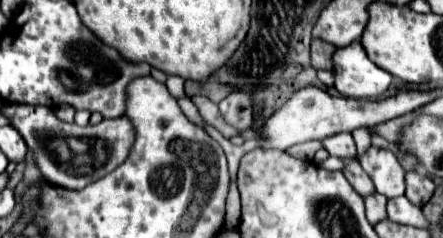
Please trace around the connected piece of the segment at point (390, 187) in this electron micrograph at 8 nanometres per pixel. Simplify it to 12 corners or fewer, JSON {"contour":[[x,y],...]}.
{"contour":[[370,147],[360,165],[388,199],[404,195],[406,171],[392,151]]}

